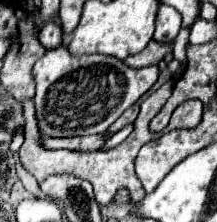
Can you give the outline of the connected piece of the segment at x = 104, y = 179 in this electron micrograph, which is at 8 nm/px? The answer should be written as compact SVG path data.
M170 80L142 102L140 114L138 114L138 118L136 118L136 122L134 122L134 130L132 130L132 134L130 134L122 144L118 144L116 148L112 148L112 150L108 150L108 152L96 150L96 152L88 152L88 154L78 154L78 152L70 152L70 150L44 150L44 148L40 146L40 138L38 138L40 132L38 132L38 128L36 128L34 102L32 102L32 100L24 100L24 110L26 110L26 140L24 140L22 148L20 148L20 164L22 164L38 182L42 182L48 174L60 174L60 172L70 172L70 174L74 174L74 176L78 176L78 178L88 180L88 182L92 184L92 188L94 188L94 194L96 194L98 204L102 204L102 206L108 206L108 204L114 202L114 194L116 194L118 188L128 188L132 202L136 202L136 198L144 198L146 192L144 192L144 188L142 188L142 184L140 184L140 180L138 180L138 176L136 176L136 172L134 172L134 160L136 160L136 156L138 156L138 150L140 150L146 142L150 142L150 140L154 140L154 138L160 136L160 134L152 134L150 128L148 128L148 124L150 124L150 120L156 116L167 102L172 94L172 89L173 82Z

